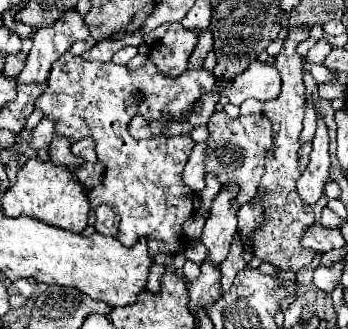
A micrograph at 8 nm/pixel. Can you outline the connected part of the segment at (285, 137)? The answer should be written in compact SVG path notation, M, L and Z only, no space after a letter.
M296 25L278 57L276 57L276 69L282 75L282 91L276 99L266 101L264 103L264 115L270 119L272 123L272 135L274 135L274 143L268 149L268 157L266 157L266 173L260 181L260 189L258 193L264 193L264 225L260 227L260 233L256 233L256 237L252 237L252 247L254 247L254 257L274 263L284 271L298 271L304 265L308 265L314 259L314 253L304 249L300 245L300 237L304 235L304 231L314 223L314 211L312 207L304 205L300 201L300 197L296 188L296 181L300 177L298 171L298 137L302 131L302 119L304 119L304 83L302 83L302 57L296 53L298 43L302 43L304 39L310 37L310 25L302 27Z

